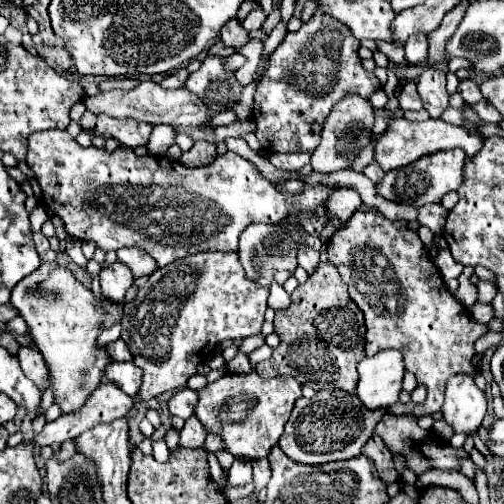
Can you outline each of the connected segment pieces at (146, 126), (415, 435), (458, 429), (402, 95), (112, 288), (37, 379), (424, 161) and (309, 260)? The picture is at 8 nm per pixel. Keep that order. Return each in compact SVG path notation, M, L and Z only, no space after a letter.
M97 115L97 133L109 133L117 137L127 147L145 145L153 131L151 123L141 123L133 119L113 119L109 115Z
M386 413L381 421L377 423L375 433L381 435L381 439L391 449L391 453L403 453L407 457L407 467L411 467L415 471L415 475L421 475L429 467L457 469L459 467L459 459L461 457L469 457L463 449L455 451L449 443L442 443L435 432L421 429L417 423L417 418L412 415L395 416Z
M453 375L445 391L445 405L441 409L443 421L455 433L475 433L485 417L487 397L475 385L471 375Z
M403 81L397 91L395 91L397 99L399 99L399 105L403 111L421 111L423 109L423 103L421 103L421 97L417 93L417 87L413 81Z
M115 261L113 265L101 269L99 281L101 281L101 293L107 299L121 303L127 289L131 287L131 271L121 261Z
M21 345L17 351L17 359L21 363L23 373L37 385L47 385L47 367L41 359L41 353L35 347Z
M449 149L449 151L435 151L429 153L417 163L409 167L399 167L387 171L383 181L377 183L377 191L395 203L409 203L413 207L423 207L429 203L441 203L441 197L449 191L455 191L463 183L463 165L465 165L465 151L463 149Z
M301 247L301 251L297 253L299 265L307 271L307 273L315 273L317 265L319 265L319 251L309 249L309 247Z

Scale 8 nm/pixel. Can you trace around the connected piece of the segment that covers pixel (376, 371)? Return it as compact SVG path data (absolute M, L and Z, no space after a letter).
M385 349L373 357L365 357L357 371L359 383L355 395L367 409L389 407L399 401L401 381L405 375L401 351Z

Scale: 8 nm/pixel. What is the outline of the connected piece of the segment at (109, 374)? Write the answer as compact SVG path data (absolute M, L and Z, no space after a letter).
M111 363L105 371L105 381L117 383L127 395L135 397L143 383L143 371L135 363Z

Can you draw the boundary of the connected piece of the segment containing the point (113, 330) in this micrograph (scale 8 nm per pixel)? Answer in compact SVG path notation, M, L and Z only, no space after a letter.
M115 323L113 327L105 329L101 335L99 335L99 345L107 345L111 341L117 341L121 337L121 323Z

